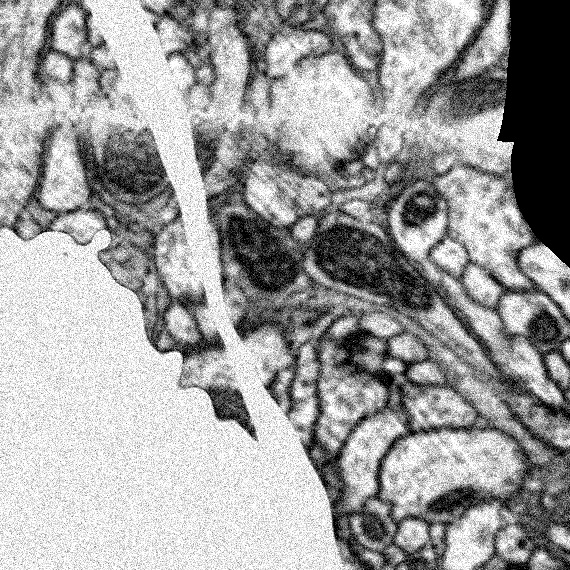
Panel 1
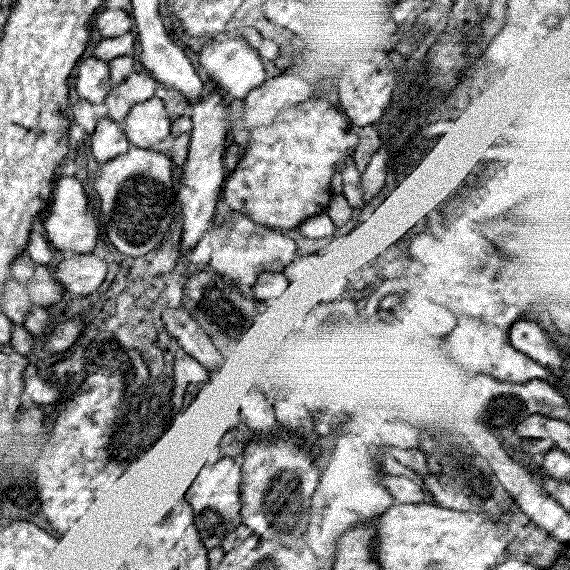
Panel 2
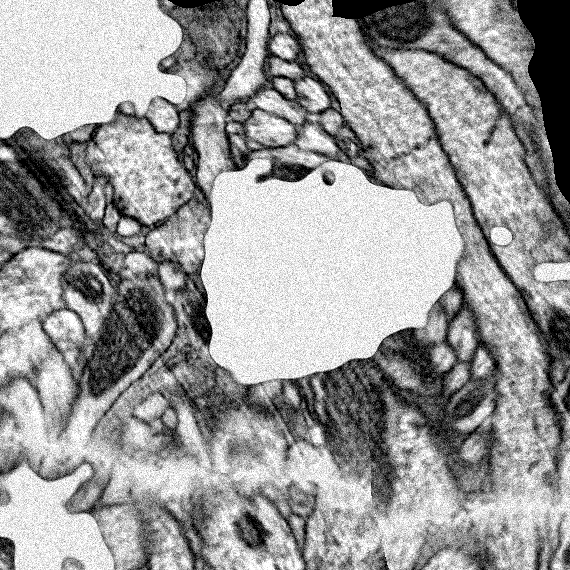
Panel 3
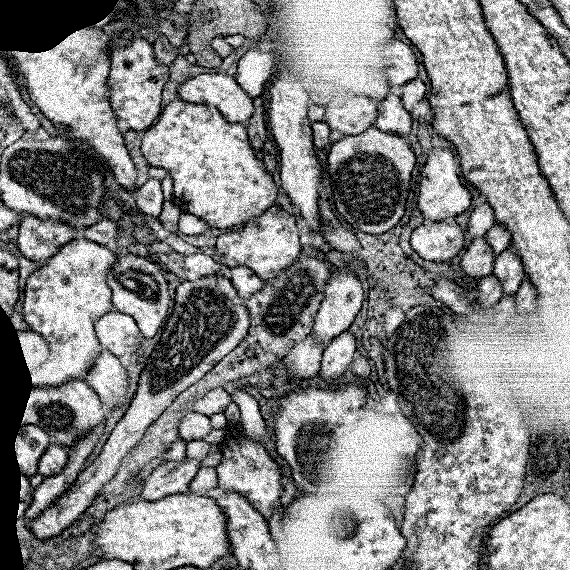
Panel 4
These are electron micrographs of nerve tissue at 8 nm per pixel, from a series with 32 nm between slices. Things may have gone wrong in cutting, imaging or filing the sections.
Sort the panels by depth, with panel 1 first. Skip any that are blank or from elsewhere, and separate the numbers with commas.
1, 4, 3, 2

